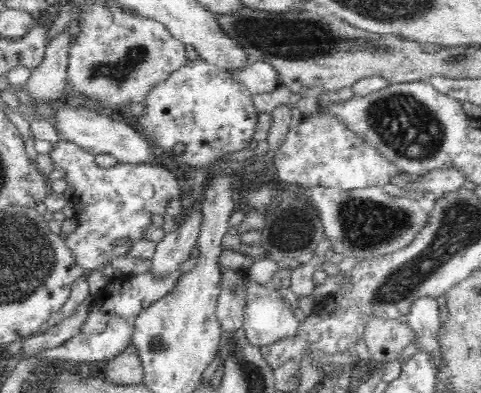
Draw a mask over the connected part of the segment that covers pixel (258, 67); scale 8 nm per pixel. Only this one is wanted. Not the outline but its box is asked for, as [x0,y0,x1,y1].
[226,61,281,95]

